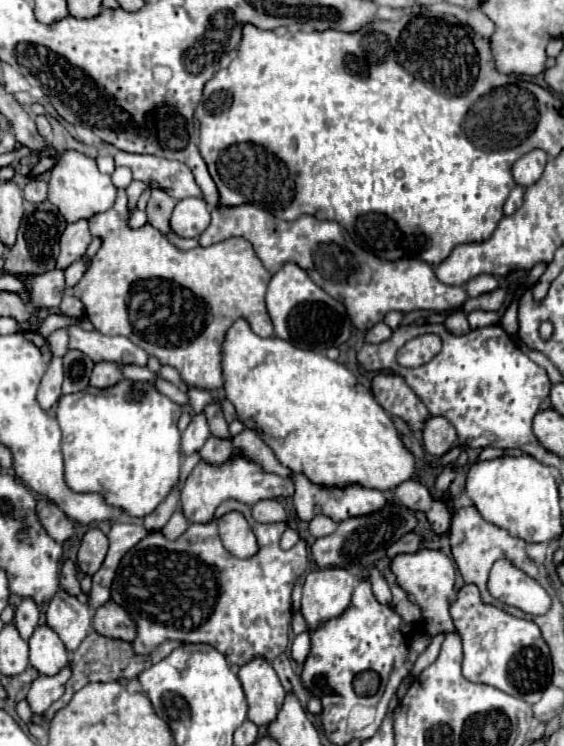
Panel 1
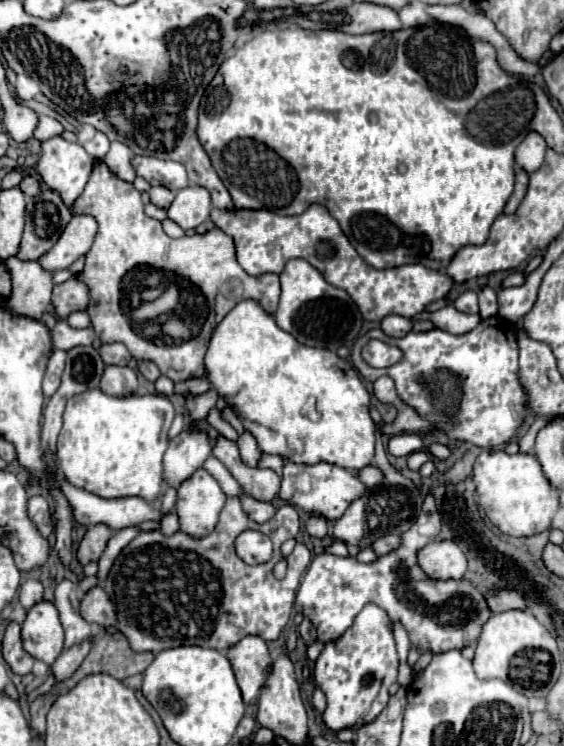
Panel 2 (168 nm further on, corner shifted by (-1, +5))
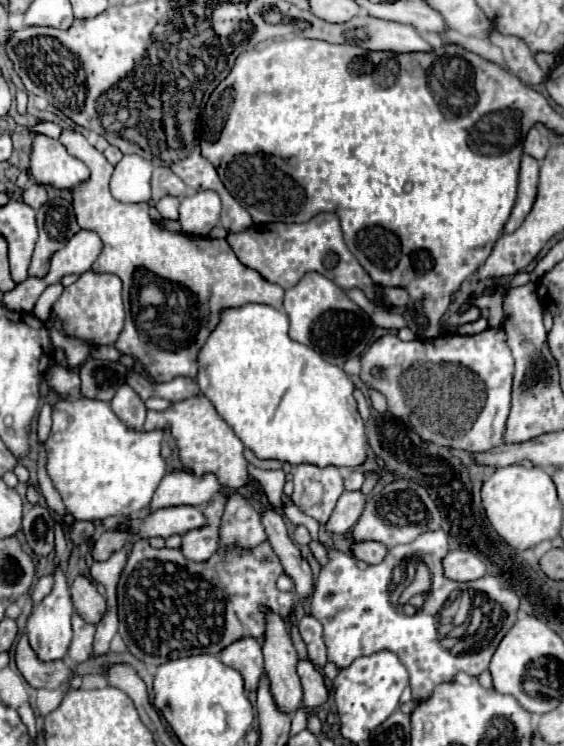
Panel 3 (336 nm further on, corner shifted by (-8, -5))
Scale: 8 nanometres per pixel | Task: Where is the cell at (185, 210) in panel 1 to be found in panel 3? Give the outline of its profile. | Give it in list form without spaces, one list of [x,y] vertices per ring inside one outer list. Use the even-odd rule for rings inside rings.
[[[203,190],[195,196],[183,198],[179,208],[179,222],[183,234],[207,236],[209,230],[219,224],[219,214],[221,214],[221,200],[213,190]]]

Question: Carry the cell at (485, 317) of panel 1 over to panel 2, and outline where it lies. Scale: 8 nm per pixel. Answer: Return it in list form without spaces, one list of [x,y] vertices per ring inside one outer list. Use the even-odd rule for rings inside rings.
[[[464,292],[456,298],[454,302],[456,310],[460,312],[468,312],[468,314],[478,314],[478,296],[476,292]]]

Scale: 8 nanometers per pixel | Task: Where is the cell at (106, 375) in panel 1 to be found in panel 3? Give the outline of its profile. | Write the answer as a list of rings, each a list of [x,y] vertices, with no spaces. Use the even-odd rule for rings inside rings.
[[[123,384],[113,400],[111,400],[111,408],[117,416],[121,416],[121,420],[125,420],[125,424],[133,424],[133,428],[143,428],[145,422],[145,402],[141,400],[141,396],[127,384]]]

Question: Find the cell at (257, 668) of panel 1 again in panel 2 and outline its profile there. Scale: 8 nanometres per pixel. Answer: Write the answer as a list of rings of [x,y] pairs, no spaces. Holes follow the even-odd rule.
[[[246,636],[230,646],[226,656],[234,668],[244,702],[254,704],[260,696],[260,688],[264,686],[266,668],[272,662],[266,642],[258,636]]]

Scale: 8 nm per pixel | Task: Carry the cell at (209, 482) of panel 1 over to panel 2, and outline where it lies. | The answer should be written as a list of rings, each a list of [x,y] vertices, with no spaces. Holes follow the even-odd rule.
[[[198,470],[192,478],[182,482],[182,486],[178,488],[176,514],[180,518],[180,530],[192,538],[208,536],[218,524],[218,516],[220,516],[220,510],[224,508],[224,502],[226,502],[226,494],[218,486],[218,482],[210,478],[206,470]]]

